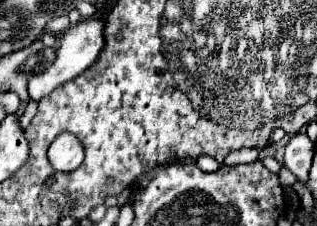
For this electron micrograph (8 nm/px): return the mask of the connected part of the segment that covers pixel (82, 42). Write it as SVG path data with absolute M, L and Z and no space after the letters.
M84 19L76 27L66 29L62 39L60 39L60 43L58 43L54 63L44 73L34 75L28 81L28 95L30 95L30 99L38 103L42 97L52 93L56 87L60 87L60 85L72 81L74 77L78 77L82 71L86 71L98 59L102 47L104 47L104 23L102 21L98 21L98 19Z

